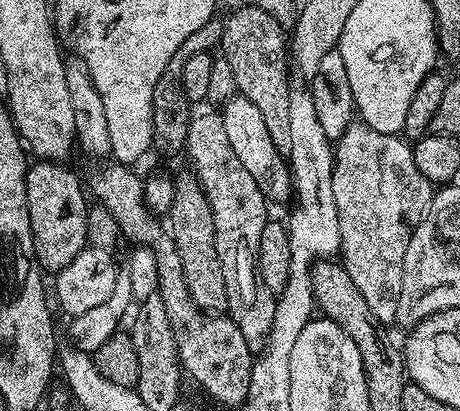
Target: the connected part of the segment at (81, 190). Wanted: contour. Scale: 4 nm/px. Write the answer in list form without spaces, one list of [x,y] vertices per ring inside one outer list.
[[[37,160],[29,164],[26,175],[26,207],[30,211],[30,231],[36,261],[41,270],[48,272],[49,269],[52,275],[59,273],[66,263],[70,263],[70,259],[74,259],[74,255],[81,253],[88,245],[86,215],[90,201],[81,178],[79,181],[75,171],[68,167],[59,161]]]

